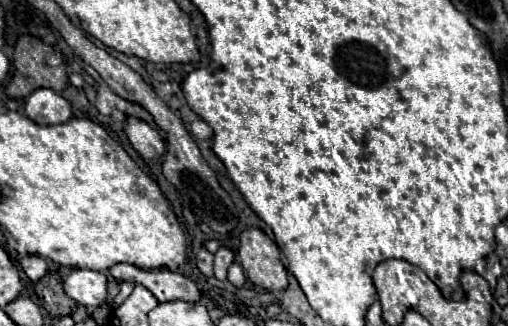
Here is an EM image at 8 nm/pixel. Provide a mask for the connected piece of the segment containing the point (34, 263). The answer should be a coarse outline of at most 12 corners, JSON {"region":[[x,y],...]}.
{"region":[[26,256],[22,270],[32,282],[48,272],[46,260]]}

